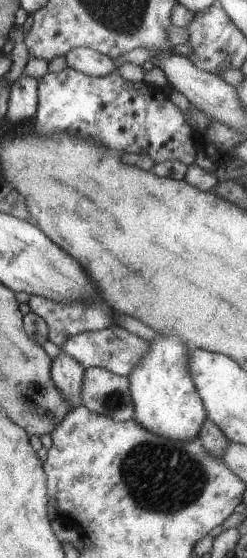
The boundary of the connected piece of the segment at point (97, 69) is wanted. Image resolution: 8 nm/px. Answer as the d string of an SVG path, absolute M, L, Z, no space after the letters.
M84 47L73 48L64 57L68 67L91 77L105 77L118 71L113 58Z

